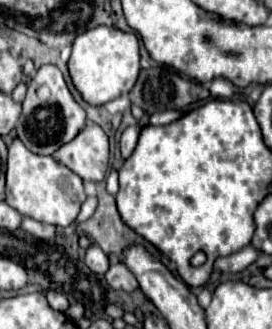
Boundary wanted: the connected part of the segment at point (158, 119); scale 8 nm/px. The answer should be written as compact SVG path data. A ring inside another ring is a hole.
M161 111L161 113L153 113L153 115L149 117L149 123L151 123L151 125L167 125L167 123L175 121L177 117L181 117L179 111Z

